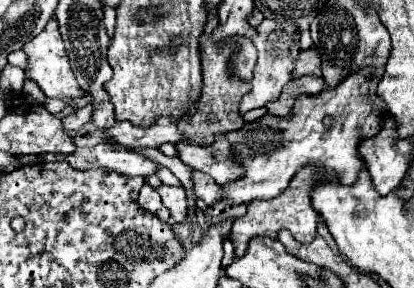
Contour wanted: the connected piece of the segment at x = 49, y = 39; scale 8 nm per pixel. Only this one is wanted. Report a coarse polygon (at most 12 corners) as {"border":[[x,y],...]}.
{"border":[[57,19],[23,47],[25,77],[49,99],[83,97]]}

